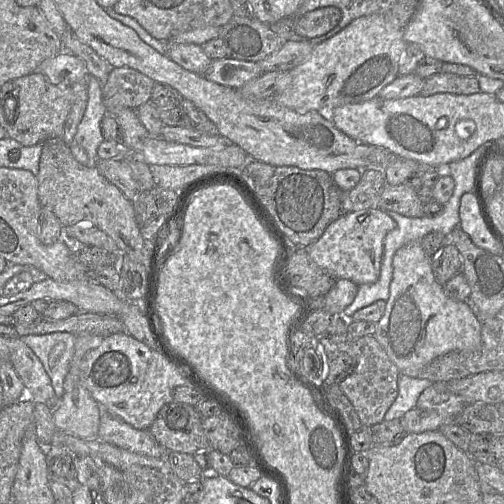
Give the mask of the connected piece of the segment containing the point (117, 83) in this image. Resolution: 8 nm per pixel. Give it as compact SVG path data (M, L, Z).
M121 67L111 68L102 85L102 97L109 110L136 109L150 101L155 82L137 70Z

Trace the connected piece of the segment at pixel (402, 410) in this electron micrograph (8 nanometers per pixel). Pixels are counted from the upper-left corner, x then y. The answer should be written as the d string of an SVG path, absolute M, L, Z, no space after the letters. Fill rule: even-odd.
M400 373L397 383L398 395L384 415L384 420L401 418L407 411L415 408L419 395L431 385L432 382L428 379L410 377Z

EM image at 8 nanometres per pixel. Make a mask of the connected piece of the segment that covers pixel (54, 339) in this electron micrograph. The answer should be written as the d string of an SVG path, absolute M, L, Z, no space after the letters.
M66 332L21 337L41 361L56 395L63 395L65 377L74 353L76 336Z

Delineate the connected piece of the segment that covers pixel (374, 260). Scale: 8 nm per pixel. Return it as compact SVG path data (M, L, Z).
M379 208L344 213L308 247L308 255L316 265L336 279L348 279L357 285L371 284L379 279L384 240L395 227L393 218Z

